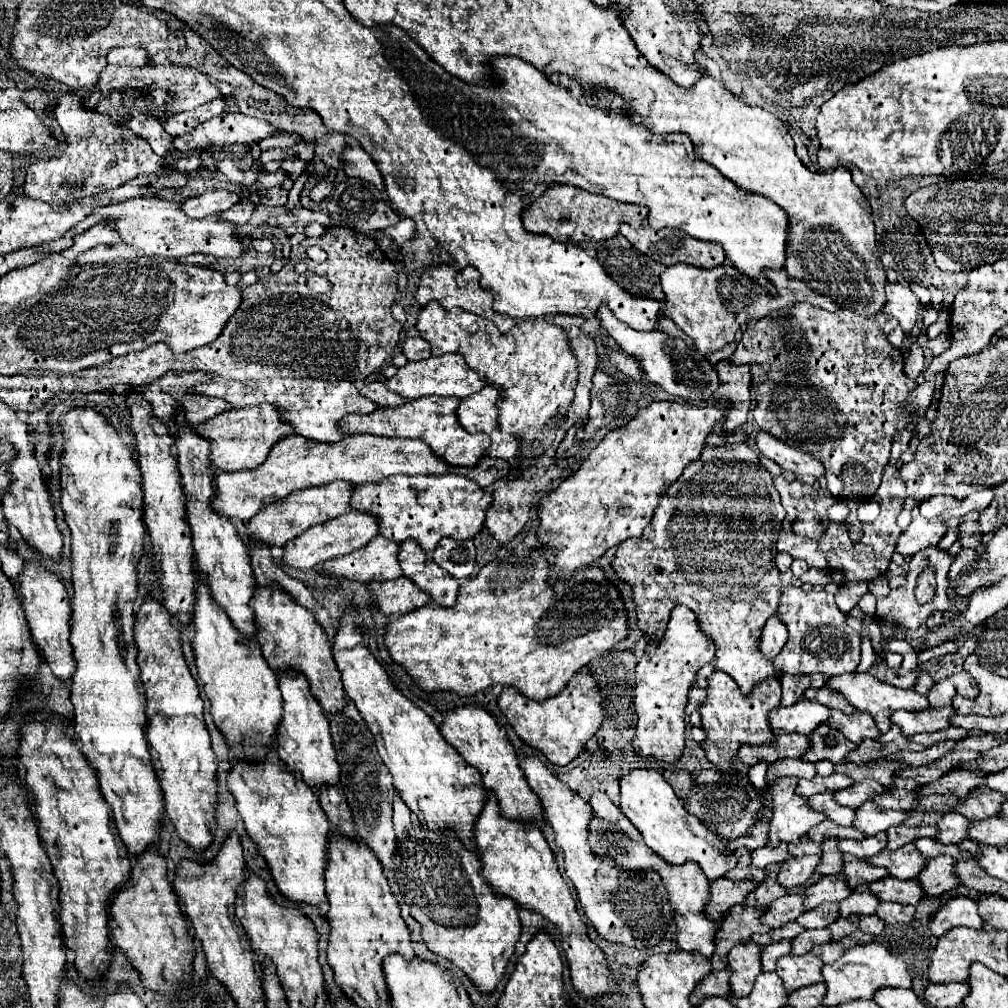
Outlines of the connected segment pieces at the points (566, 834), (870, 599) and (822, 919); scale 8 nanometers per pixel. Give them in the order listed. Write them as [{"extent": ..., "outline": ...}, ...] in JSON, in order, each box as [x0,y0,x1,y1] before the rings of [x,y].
[{"extent":[519,757,673,949],"outline":[[[521,757],[519,767],[525,771],[529,787],[539,795],[547,823],[553,827],[557,845],[565,853],[565,875],[577,889],[579,903],[599,933],[601,939],[623,943],[637,949],[649,949],[663,941],[669,925],[673,923],[673,907],[669,905],[667,887],[657,871],[627,871],[609,857],[599,857],[587,843],[589,823],[593,809],[565,783],[561,783],[551,771],[539,761],[539,757]]]},{"extent":[859,593,875,619],"outline":[[[865,593],[863,597],[861,597],[861,601],[859,601],[859,607],[861,607],[861,611],[863,611],[863,615],[865,617],[869,617],[871,619],[871,615],[875,615],[875,597],[873,597],[873,593]]]},{"extent":[797,903,839,929],"outline":[[[823,903],[817,909],[809,909],[805,915],[797,919],[799,925],[805,929],[825,929],[839,919],[839,903]]]}]

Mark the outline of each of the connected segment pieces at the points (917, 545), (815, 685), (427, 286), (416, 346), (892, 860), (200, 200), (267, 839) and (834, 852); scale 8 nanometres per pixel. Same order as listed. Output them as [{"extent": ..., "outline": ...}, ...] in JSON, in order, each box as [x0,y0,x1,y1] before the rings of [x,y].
[{"extent":[895,517,945,557],"outline":[[[915,517],[911,525],[899,535],[895,551],[901,553],[903,557],[911,557],[917,551],[937,545],[943,535],[945,535],[945,525],[941,519]]]},{"extent":[781,675,827,705],"outline":[[[783,675],[781,685],[783,685],[783,697],[781,705],[793,705],[803,699],[805,689],[819,689],[825,687],[827,675]]]},{"extent":[415,265,515,333],"outline":[[[441,265],[441,267],[431,267],[427,269],[423,275],[421,275],[421,281],[419,281],[419,287],[417,287],[417,295],[415,295],[415,301],[425,307],[429,301],[437,301],[441,307],[445,307],[447,311],[453,309],[453,307],[459,307],[463,311],[471,311],[479,317],[485,317],[485,319],[491,319],[495,323],[495,327],[499,329],[499,333],[507,333],[513,325],[515,325],[515,319],[507,317],[507,315],[499,315],[493,311],[493,299],[491,299],[491,293],[487,289],[483,289],[479,285],[479,271],[475,267],[465,267],[463,271],[457,271],[455,267],[451,265]]]},{"extent":[401,337,431,361],"outline":[[[421,337],[415,339],[405,339],[401,343],[401,353],[409,359],[409,361],[423,361],[431,355],[431,349],[427,345],[427,341],[423,341]]]},{"extent":[867,843,927,879],"outline":[[[913,843],[903,845],[897,851],[883,851],[867,861],[877,867],[885,867],[891,877],[897,879],[917,879],[923,867],[927,867],[927,857],[923,857]]]},{"extent":[181,191,241,219],"outline":[[[207,191],[199,197],[185,199],[181,203],[181,209],[191,219],[203,219],[203,217],[227,211],[239,201],[241,201],[241,195],[233,193],[233,191]]]},{"extent":[227,749,331,907],"outline":[[[273,749],[269,751],[267,761],[261,763],[233,761],[227,785],[235,797],[245,831],[257,845],[261,857],[265,857],[279,893],[293,903],[307,903],[313,907],[327,903],[323,873],[327,867],[331,823],[327,821],[315,791],[303,785],[299,775],[289,771]]]},{"extent":[817,839,843,875],"outline":[[[831,839],[831,841],[823,841],[823,857],[821,857],[821,863],[817,867],[817,873],[821,875],[835,875],[835,873],[841,873],[843,869],[843,853],[839,851],[837,847],[837,839]]]}]

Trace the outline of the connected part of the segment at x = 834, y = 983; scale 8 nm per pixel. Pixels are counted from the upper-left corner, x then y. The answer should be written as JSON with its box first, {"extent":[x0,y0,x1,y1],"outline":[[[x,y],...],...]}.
{"extent":[823,943,911,1005],"outline":[[[881,943],[851,947],[849,951],[843,953],[843,957],[837,963],[823,967],[823,979],[827,985],[827,995],[823,999],[823,1005],[839,1005],[855,999],[873,999],[875,991],[883,987],[911,989],[911,975],[907,965],[895,955],[891,955]]]}

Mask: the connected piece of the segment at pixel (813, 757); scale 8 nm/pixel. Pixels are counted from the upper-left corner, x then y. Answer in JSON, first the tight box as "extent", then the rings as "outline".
{"extent":[803,725,855,765],"outline":[[[829,725],[819,727],[817,731],[813,731],[809,735],[811,739],[811,749],[805,753],[803,759],[817,763],[823,759],[829,759],[833,765],[839,765],[845,761],[845,757],[855,751],[855,743],[843,739],[843,735],[839,735],[839,731],[831,729]]]}

